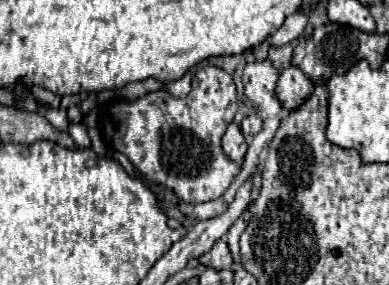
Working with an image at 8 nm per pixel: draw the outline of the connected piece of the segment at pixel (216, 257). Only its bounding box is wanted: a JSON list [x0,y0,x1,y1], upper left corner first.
[198,239,232,269]

